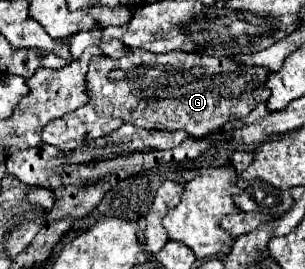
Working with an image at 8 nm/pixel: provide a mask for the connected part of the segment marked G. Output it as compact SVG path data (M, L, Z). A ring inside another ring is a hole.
M136 50L126 58L128 76L124 80L108 80L108 72L114 68L120 68L120 60L104 56L92 58L90 72L86 76L90 102L82 110L79 108L66 113L62 118L47 124L42 132L42 140L46 144L68 152L84 142L108 136L120 128L120 124L156 130L186 130L196 138L204 138L220 130L230 120L246 118L256 108L256 104L266 102L270 96L266 88L268 70L240 66L232 58L200 56L188 52L152 54L146 50Z

